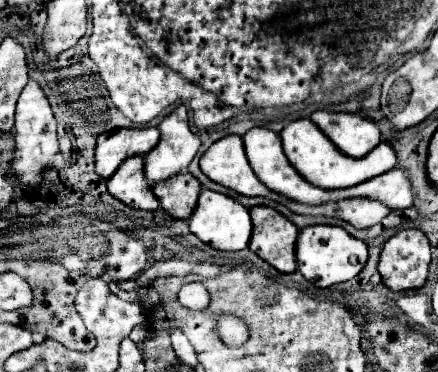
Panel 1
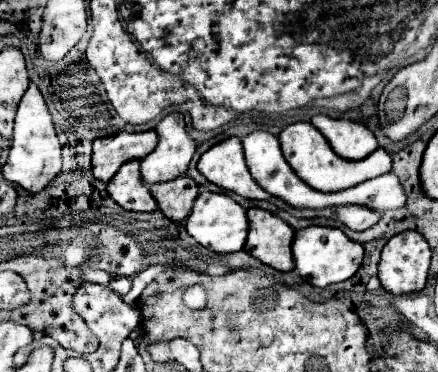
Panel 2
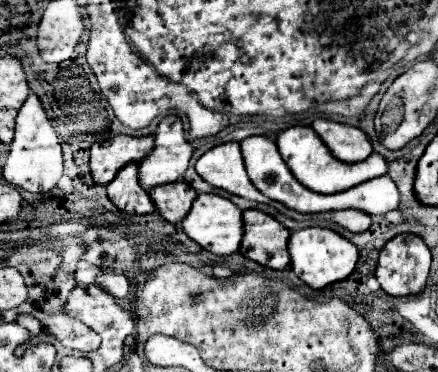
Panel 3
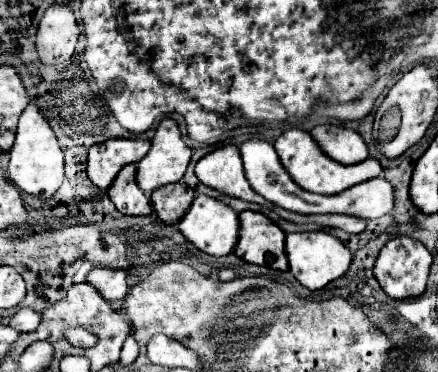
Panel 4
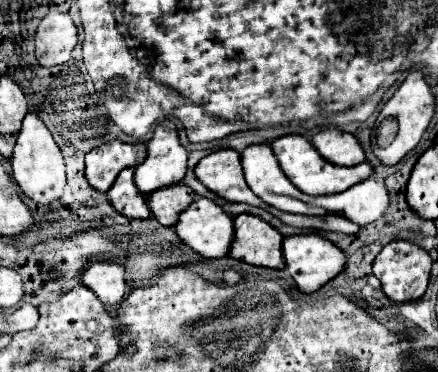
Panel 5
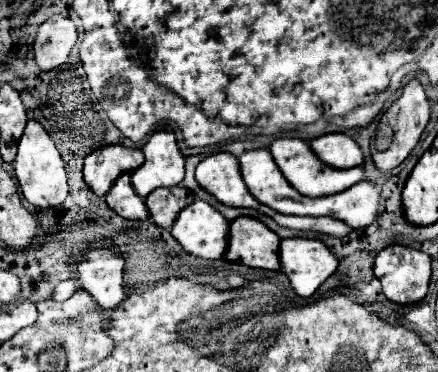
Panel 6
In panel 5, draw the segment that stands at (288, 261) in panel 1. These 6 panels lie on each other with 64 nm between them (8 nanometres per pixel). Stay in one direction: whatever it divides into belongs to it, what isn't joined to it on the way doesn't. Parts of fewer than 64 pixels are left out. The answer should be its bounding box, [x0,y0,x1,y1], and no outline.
[230,214,286,268]

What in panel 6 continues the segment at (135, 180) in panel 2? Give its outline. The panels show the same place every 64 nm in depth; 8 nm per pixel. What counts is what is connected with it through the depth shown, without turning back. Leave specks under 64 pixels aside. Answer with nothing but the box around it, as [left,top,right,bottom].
[106,172,150,220]

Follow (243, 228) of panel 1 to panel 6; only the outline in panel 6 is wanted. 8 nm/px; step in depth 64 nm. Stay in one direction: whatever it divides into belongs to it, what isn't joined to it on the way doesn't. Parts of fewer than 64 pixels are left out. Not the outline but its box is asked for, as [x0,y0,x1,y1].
[170,198,230,260]

